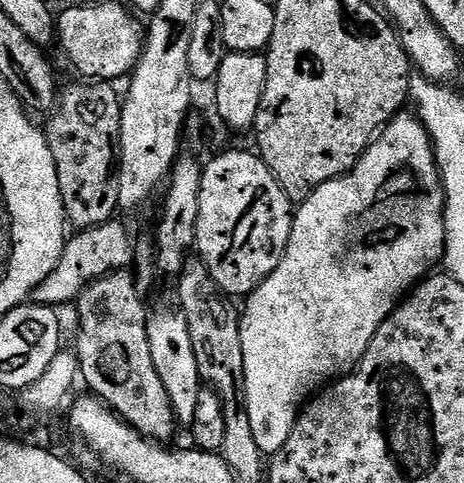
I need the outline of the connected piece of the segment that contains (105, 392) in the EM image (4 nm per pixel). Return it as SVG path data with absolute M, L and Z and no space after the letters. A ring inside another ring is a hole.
M129 269L115 270L103 278L96 279L92 285L86 287L76 299L78 318L82 323L78 326L78 368L81 381L91 395L102 399L118 417L122 418L136 432L146 438L152 438L159 444L169 443L174 434L176 419L172 400L168 400L168 392L164 392L164 384L156 373L152 364L152 352L148 348L148 309L142 303L143 293L138 289L135 275Z

